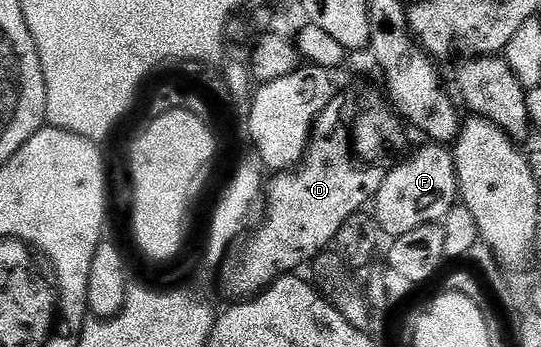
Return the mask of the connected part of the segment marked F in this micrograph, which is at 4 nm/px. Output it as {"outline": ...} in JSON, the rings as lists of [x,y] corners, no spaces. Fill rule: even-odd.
{"outline":[[[423,143],[408,161],[383,173],[381,191],[373,202],[373,216],[384,238],[406,235],[416,227],[438,225],[449,215],[459,197],[459,180],[455,174],[455,155],[446,144]]]}

